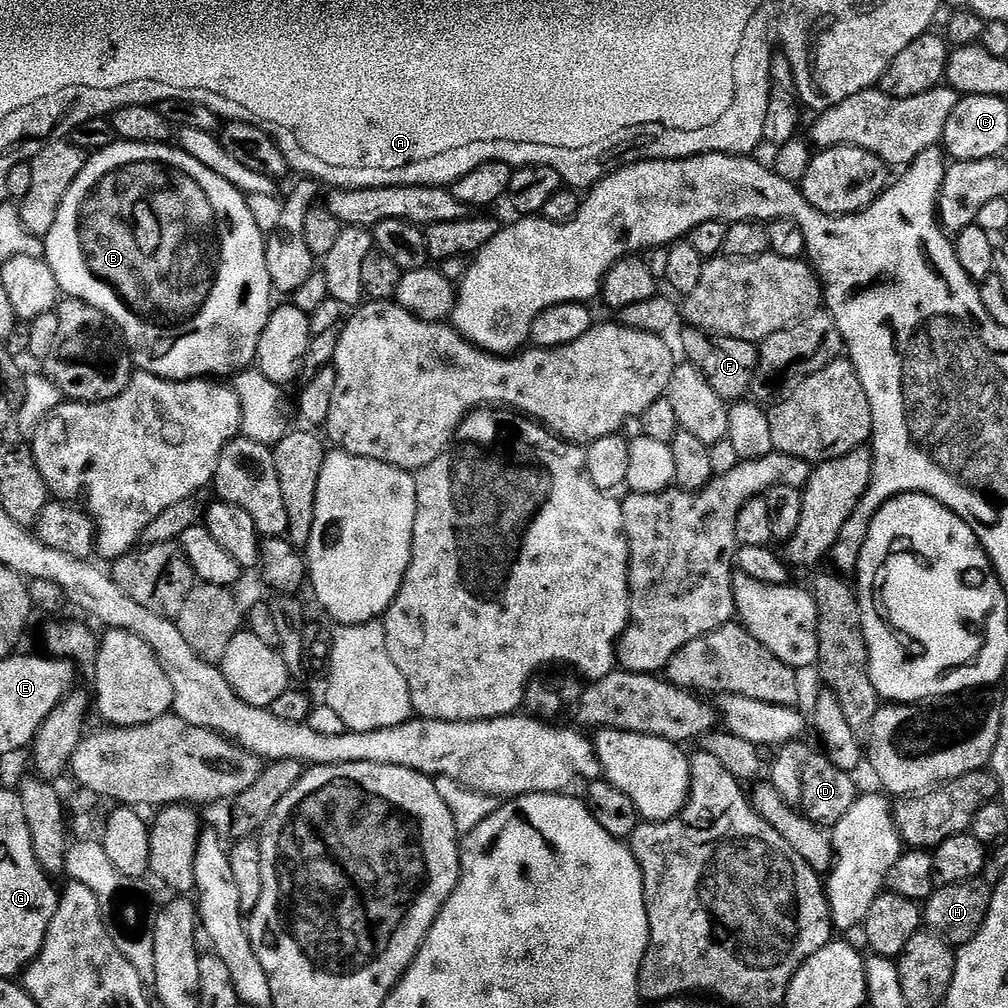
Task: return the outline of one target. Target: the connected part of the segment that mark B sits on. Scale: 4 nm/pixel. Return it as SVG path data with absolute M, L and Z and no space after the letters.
M115 142L109 148L104 148L101 152L92 152L88 157L88 165L82 170L82 174L78 174L78 178L74 178L74 186L70 186L70 190L66 194L66 198L62 202L62 206L58 210L58 218L54 222L54 226L50 230L48 236L43 237L45 250L47 252L46 259L50 270L54 270L54 278L58 278L58 286L61 293L65 297L81 300L90 306L97 308L99 312L104 312L109 320L116 325L124 334L125 340L128 342L128 351L132 353L132 363L141 372L149 372L155 376L160 376L163 380L198 380L201 378L232 378L243 372L245 369L251 369L256 362L258 354L258 338L262 338L262 330L266 330L266 322L270 318L274 307L274 289L270 282L270 270L266 270L266 235L258 228L254 222L254 216L247 206L248 197L244 193L239 192L234 186L230 186L230 182L226 182L226 178L218 178L218 174L214 174L214 170L206 170L206 166L202 166L202 162L190 158L190 154L186 154L179 146L169 146L168 144L126 144L123 142Z

